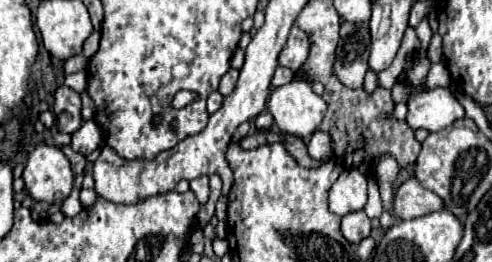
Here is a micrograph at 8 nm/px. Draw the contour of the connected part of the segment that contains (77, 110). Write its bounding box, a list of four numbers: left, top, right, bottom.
[54,86,82,134]

